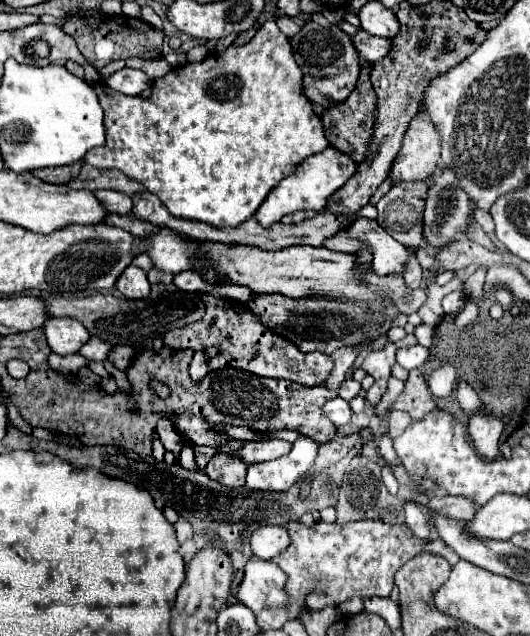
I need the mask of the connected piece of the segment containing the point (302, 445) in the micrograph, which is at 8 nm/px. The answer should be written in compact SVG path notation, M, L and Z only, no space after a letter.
M298 436L292 450L276 460L250 464L246 474L246 488L266 490L266 492L284 492L288 490L306 470L314 464L318 454L316 440L308 436Z

